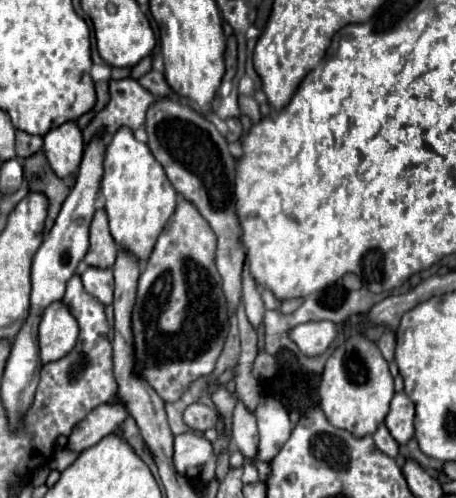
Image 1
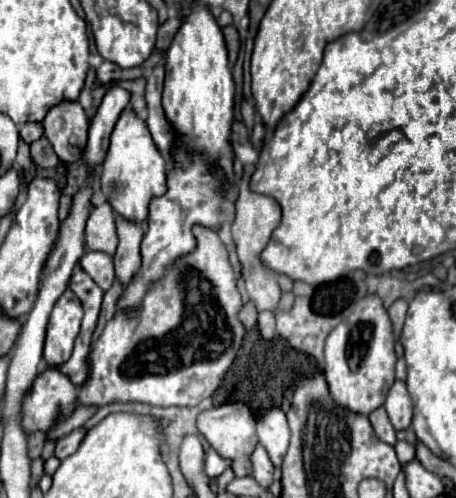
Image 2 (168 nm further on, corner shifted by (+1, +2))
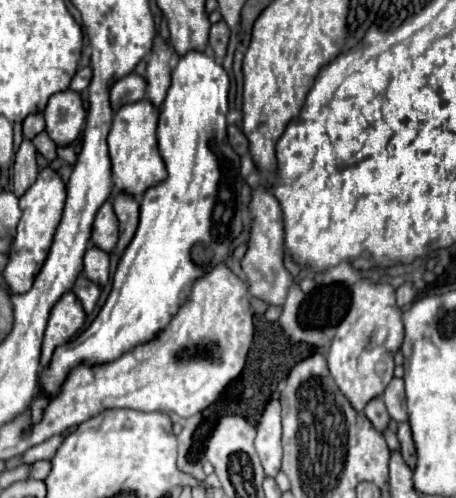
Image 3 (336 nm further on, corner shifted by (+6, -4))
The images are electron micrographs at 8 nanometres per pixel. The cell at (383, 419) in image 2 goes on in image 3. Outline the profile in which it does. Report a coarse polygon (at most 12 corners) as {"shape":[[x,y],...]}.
{"shape":[[382,396],[372,398],[364,414],[382,432],[388,426],[388,410]]}

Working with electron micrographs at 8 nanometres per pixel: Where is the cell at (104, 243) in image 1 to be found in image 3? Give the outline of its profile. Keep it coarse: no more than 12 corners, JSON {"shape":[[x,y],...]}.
{"shape":[[110,200],[100,206],[92,242],[112,252],[118,220]]}

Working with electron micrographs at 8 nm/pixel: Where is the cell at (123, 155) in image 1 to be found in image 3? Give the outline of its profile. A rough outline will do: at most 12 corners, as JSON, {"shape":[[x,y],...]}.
{"shape":[[124,104],[108,134],[116,192],[164,180],[158,110]]}

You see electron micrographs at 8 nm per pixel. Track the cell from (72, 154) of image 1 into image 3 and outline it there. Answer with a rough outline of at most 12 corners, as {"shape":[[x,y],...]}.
{"shape":[[70,88],[48,100],[46,132],[74,142],[86,122],[82,96]]}

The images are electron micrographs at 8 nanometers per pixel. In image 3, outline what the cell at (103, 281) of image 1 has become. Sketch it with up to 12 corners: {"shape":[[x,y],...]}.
{"shape":[[90,246],[84,256],[84,276],[104,286],[108,254]]}

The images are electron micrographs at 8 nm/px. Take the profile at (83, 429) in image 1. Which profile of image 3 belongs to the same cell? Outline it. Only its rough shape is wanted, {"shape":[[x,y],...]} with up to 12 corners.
{"shape":[[42,460],[30,466],[28,478],[44,480],[50,462]]}

